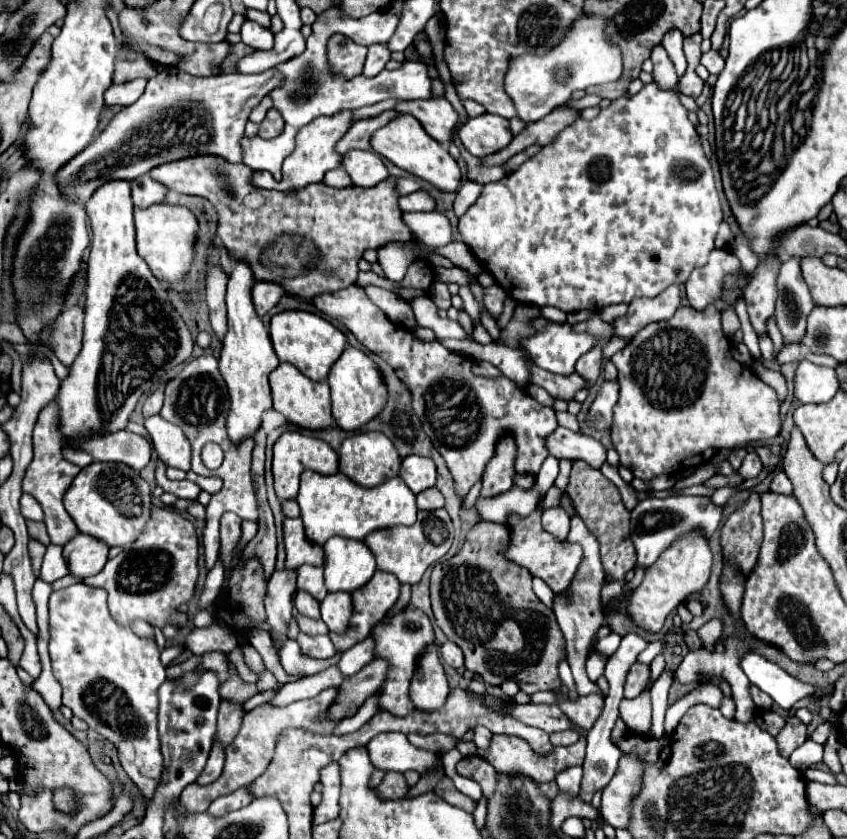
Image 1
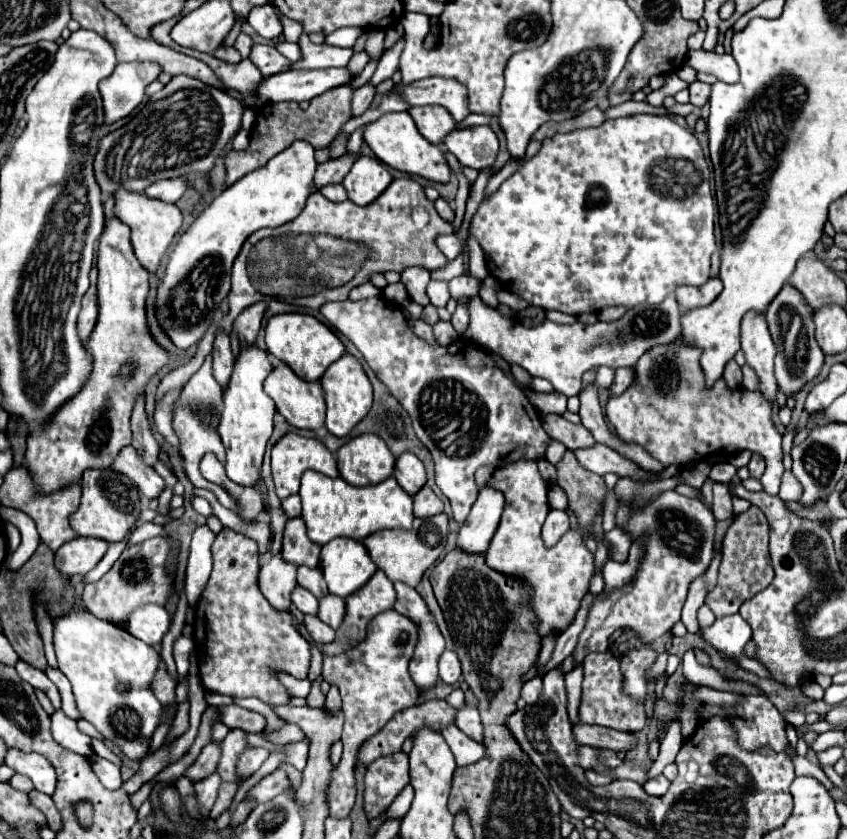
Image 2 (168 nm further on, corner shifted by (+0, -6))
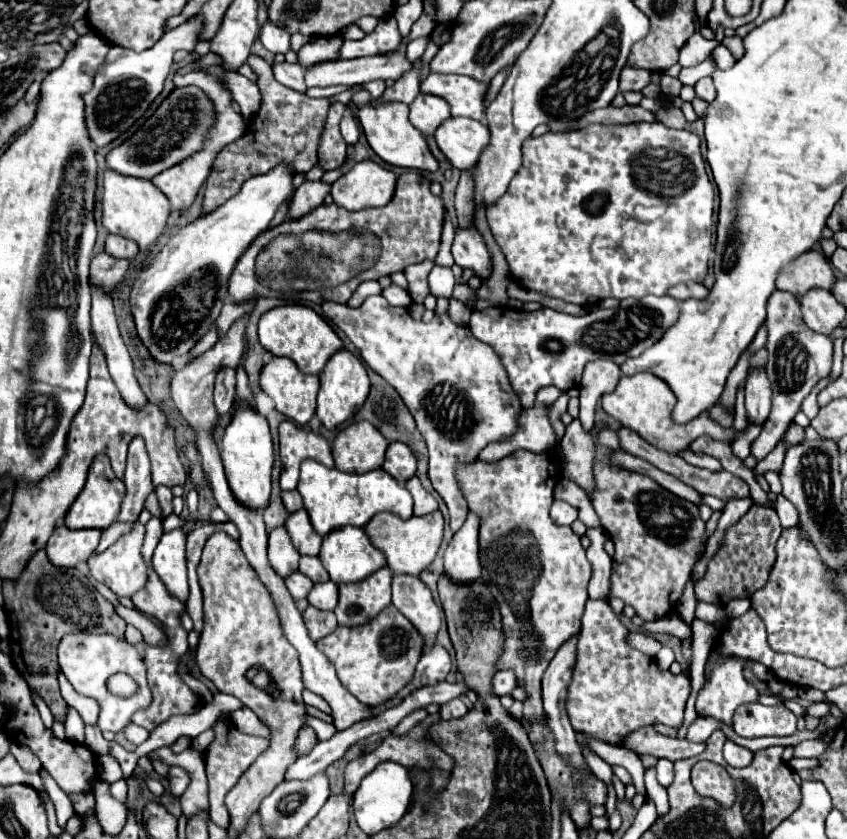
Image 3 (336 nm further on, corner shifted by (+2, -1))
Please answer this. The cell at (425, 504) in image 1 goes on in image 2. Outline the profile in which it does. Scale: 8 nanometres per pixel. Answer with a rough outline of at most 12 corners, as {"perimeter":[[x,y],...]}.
{"perimeter":[[430,487],[414,497],[414,515],[432,517],[444,505]]}

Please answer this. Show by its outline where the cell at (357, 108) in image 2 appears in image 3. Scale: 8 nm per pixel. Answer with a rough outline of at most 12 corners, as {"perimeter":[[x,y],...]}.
{"perimeter":[[346,108],[340,130],[348,146],[358,142],[354,108]]}

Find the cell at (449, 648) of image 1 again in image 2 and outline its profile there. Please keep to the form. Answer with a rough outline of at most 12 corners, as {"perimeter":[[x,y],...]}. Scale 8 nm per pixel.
{"perimeter":[[444,651],[440,679],[456,683],[462,675],[458,655]]}

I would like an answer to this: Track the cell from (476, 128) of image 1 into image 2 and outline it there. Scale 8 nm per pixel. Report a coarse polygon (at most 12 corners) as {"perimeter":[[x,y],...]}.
{"perimeter":[[488,125],[454,129],[444,145],[466,167],[492,167],[498,137]]}

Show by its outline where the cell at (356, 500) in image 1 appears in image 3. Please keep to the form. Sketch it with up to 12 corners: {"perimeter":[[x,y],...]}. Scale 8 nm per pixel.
{"perimeter":[[314,460],[298,492],[320,536],[378,512],[412,516],[412,496],[382,468],[346,474]]}

